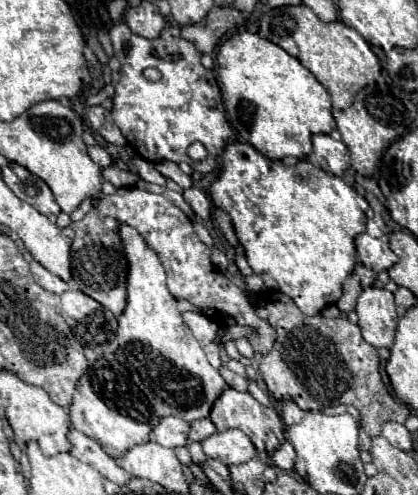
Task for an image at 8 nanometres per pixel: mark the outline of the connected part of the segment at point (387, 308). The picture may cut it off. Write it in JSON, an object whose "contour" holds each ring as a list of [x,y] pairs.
{"contour":[[[368,287],[358,297],[356,305],[362,337],[374,347],[392,347],[398,325],[394,295],[388,289]]]}

